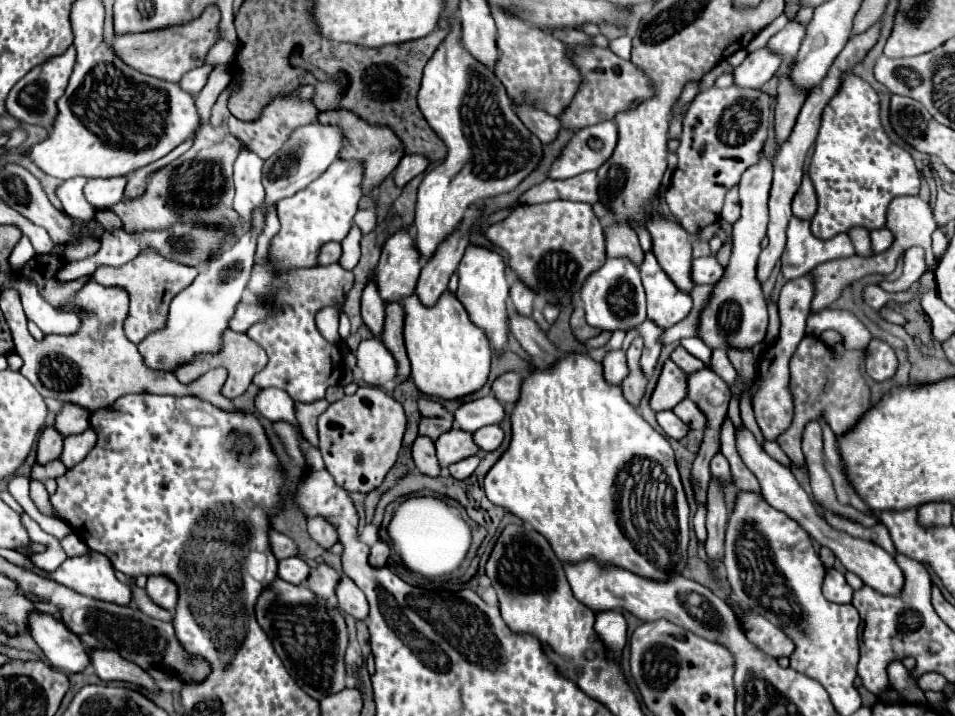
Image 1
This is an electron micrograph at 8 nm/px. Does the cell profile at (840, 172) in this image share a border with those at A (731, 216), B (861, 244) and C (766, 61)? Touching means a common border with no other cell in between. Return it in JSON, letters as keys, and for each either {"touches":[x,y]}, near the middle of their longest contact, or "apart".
{"A":"apart","B":{"touches":[859,225]},"C":"apart"}

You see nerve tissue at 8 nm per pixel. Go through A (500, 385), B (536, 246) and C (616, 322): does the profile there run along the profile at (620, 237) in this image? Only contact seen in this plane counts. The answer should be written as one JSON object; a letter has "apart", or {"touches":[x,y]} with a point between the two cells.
{"A":"apart","B":{"touches":[605,243]},"C":{"touches":[626,259]}}

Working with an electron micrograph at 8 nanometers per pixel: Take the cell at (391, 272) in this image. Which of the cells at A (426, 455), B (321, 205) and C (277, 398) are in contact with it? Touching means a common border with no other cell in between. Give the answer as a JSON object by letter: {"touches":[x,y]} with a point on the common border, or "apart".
{"A":"apart","B":"apart","C":"apart"}

